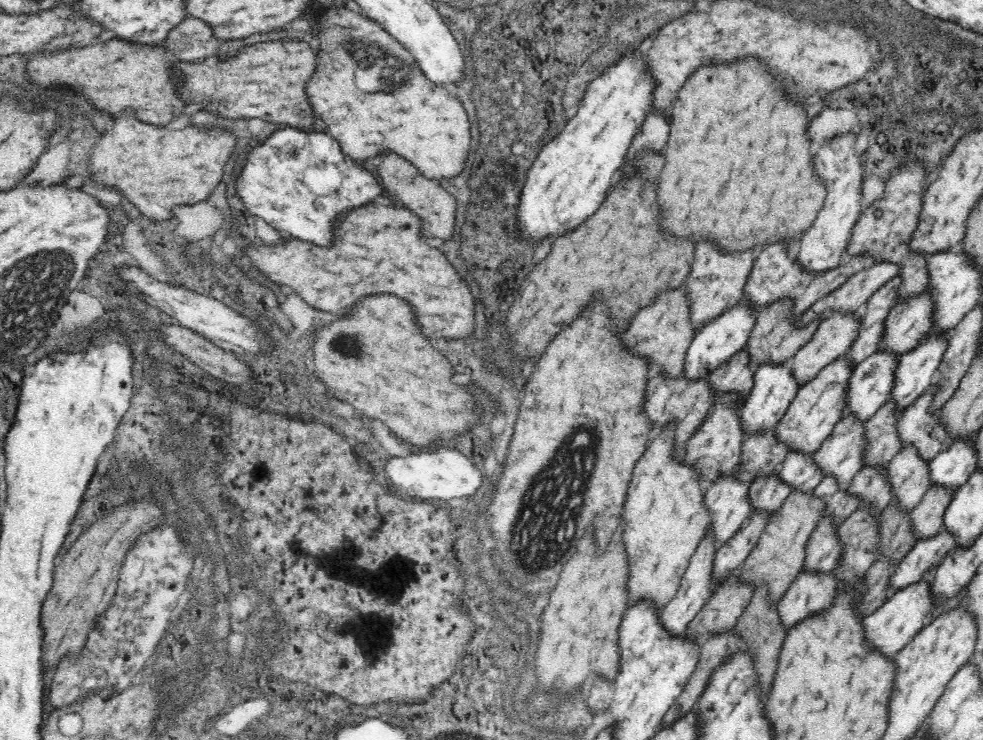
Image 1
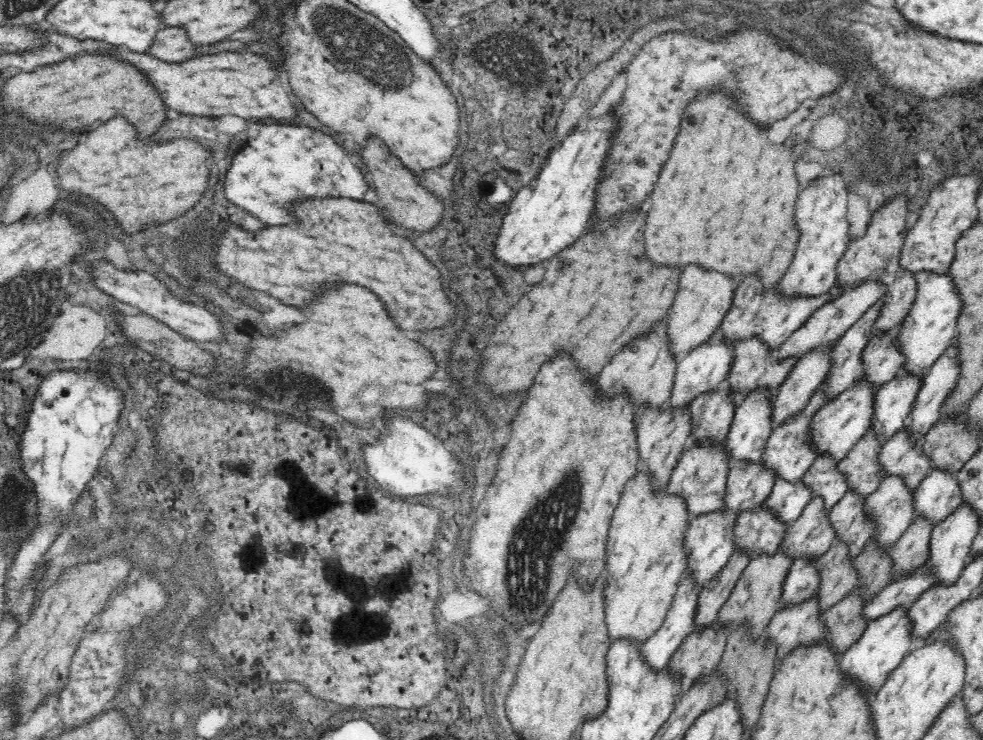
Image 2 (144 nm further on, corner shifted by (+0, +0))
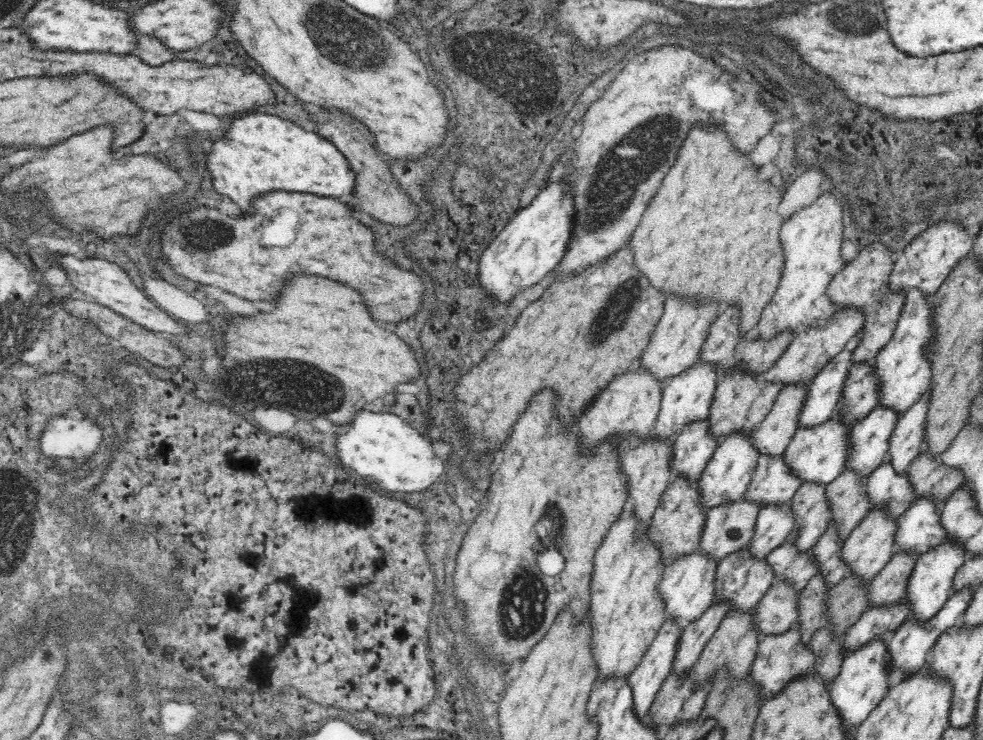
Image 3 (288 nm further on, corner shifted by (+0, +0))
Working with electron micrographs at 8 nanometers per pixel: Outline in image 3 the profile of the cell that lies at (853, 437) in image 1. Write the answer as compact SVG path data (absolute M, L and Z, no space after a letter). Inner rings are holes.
M806 480L790 502L796 512L796 526L800 526L796 546L800 550L810 550L834 520L834 512L826 496L826 484L820 480Z

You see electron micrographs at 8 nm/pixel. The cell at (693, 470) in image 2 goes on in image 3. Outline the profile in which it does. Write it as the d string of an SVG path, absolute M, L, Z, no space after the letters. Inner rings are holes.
M678 474L676 478L672 478L652 518L652 534L650 534L652 540L660 544L662 554L666 556L666 564L678 554L686 554L700 548L702 534L708 524L708 514L706 514L708 510L704 506L706 506L704 492L698 480L690 480L686 474Z

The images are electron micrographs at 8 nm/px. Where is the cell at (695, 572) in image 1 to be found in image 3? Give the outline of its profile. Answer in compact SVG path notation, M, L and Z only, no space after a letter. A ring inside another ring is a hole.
M668 616L658 636L644 652L640 666L636 666L632 676L628 678L636 696L638 716L644 716L650 712L650 704L654 702L654 696L658 694L664 678L670 674L670 670L674 670L676 652L680 644L678 638L682 638L680 632L684 632L682 626L678 626L678 622L674 622L674 618Z

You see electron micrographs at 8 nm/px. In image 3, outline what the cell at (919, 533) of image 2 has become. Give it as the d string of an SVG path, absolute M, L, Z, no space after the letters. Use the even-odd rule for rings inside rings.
M900 548L890 562L878 572L870 588L870 606L894 606L908 598L908 582L916 568L920 552Z

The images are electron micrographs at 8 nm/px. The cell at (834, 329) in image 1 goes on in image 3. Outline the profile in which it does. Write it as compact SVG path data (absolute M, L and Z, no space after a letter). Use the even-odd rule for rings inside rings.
M790 382L778 394L768 416L756 424L752 436L760 454L782 454L800 428L800 416L810 392L810 382Z

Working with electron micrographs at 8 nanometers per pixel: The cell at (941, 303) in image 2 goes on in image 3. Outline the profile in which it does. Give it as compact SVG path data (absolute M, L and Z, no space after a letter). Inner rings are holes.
M912 286L906 292L906 304L898 320L894 338L878 352L876 366L882 380L880 402L898 410L900 416L918 402L918 398L932 386L932 348L936 344L936 322L932 294L926 294L920 286Z

